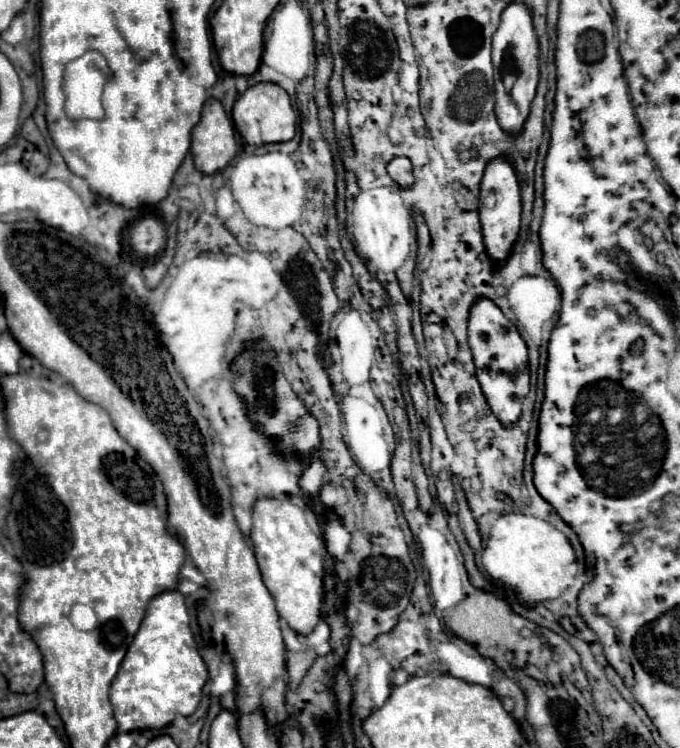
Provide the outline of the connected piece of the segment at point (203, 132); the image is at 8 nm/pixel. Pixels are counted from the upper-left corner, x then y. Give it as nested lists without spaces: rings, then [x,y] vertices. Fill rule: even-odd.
[[[208,99],[198,125],[192,129],[192,157],[200,173],[222,171],[236,155],[234,127],[218,99]]]

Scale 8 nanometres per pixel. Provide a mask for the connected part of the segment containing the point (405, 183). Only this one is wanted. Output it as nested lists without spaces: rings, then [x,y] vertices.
[[[396,157],[388,163],[388,175],[400,185],[400,187],[410,187],[412,185],[412,163],[408,157]]]

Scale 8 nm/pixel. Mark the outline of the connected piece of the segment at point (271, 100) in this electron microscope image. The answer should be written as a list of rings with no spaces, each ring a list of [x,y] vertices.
[[[258,83],[258,85],[246,89],[234,103],[232,121],[234,121],[236,131],[250,145],[266,145],[266,143],[290,141],[295,136],[297,128],[296,112],[290,105],[290,97],[276,83]]]

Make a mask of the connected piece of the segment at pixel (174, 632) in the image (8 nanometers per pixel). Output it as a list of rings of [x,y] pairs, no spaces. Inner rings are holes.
[[[164,591],[156,595],[148,603],[144,621],[110,685],[110,703],[118,731],[162,729],[178,713],[192,715],[200,703],[206,679],[208,671],[198,655],[182,593]]]

